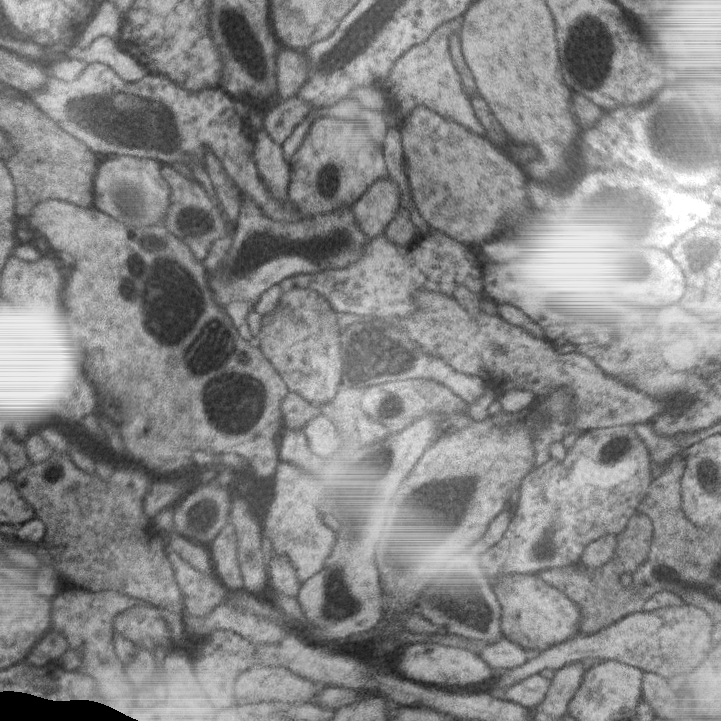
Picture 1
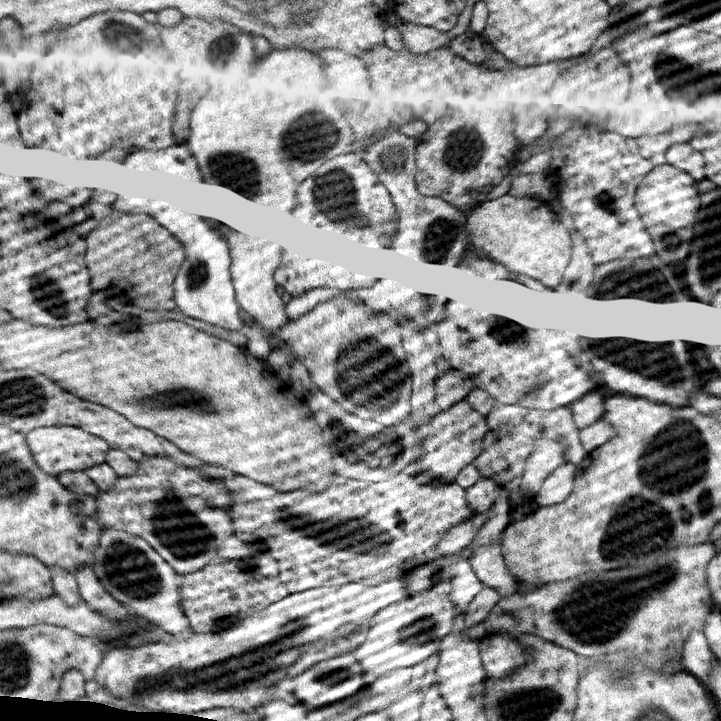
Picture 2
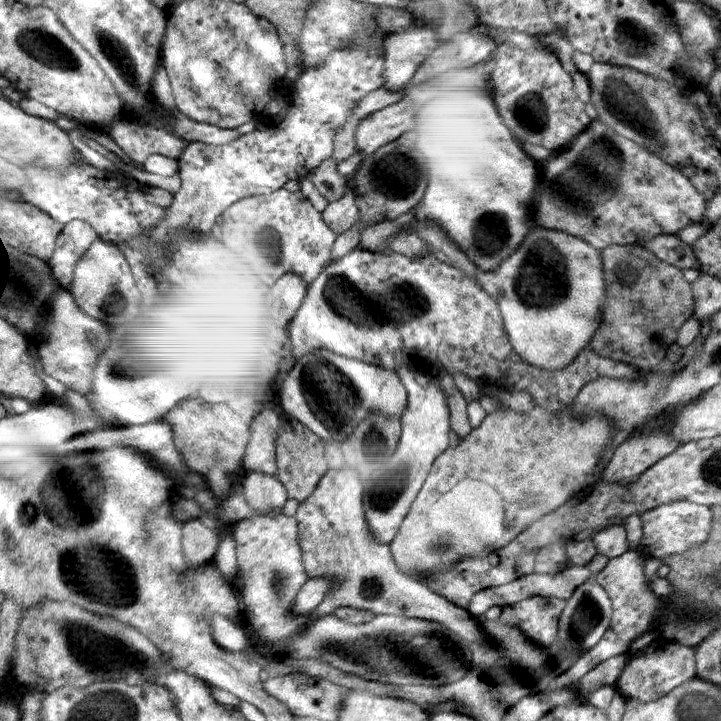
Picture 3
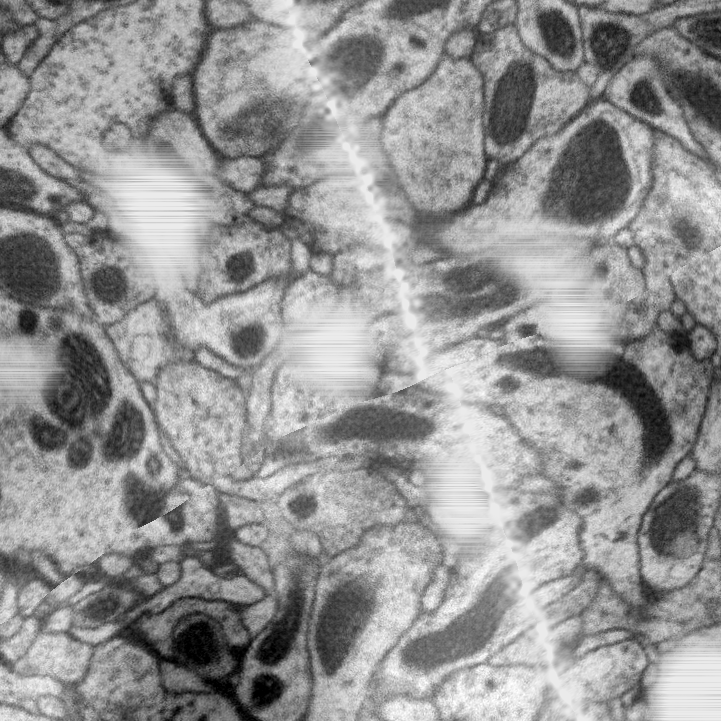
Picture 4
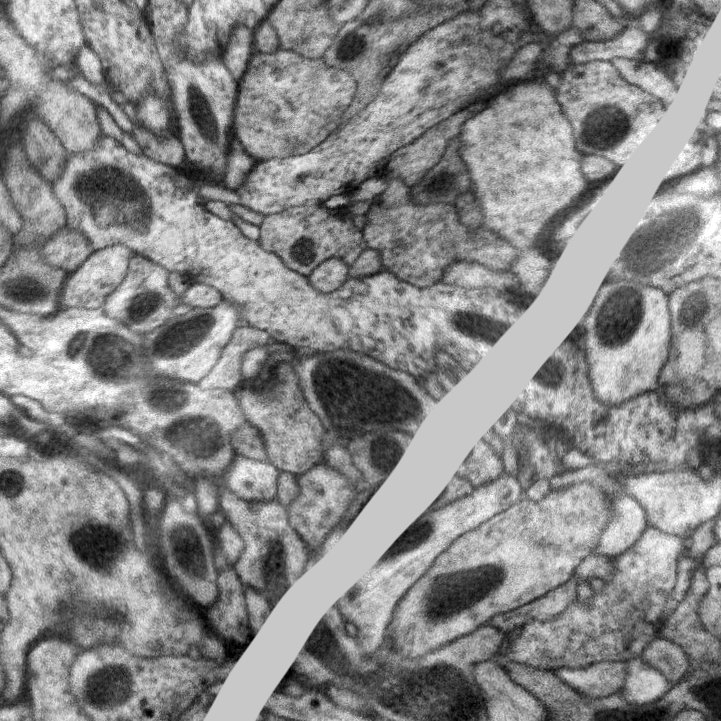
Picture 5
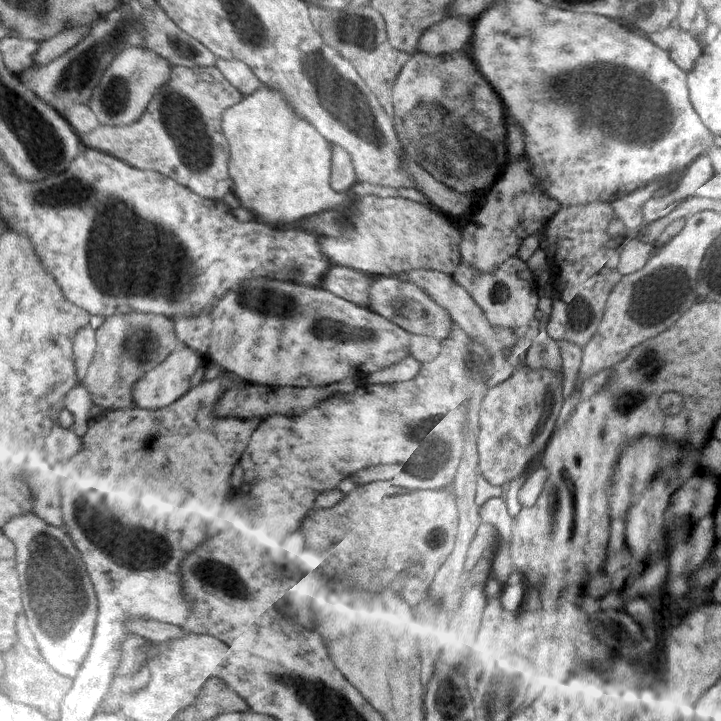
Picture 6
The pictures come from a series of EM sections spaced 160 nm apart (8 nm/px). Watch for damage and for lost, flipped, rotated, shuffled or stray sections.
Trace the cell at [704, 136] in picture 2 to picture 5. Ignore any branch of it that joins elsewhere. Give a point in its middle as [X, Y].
[66, 250]

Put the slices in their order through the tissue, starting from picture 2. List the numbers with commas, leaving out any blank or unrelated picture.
2, 3, 5, 1, 4, 6

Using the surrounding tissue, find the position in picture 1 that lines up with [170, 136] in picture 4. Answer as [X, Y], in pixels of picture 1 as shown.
[259, 43]

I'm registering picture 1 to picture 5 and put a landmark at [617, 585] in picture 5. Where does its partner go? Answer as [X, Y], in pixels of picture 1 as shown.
[598, 469]

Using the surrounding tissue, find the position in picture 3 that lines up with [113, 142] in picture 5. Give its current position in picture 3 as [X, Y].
[47, 142]

